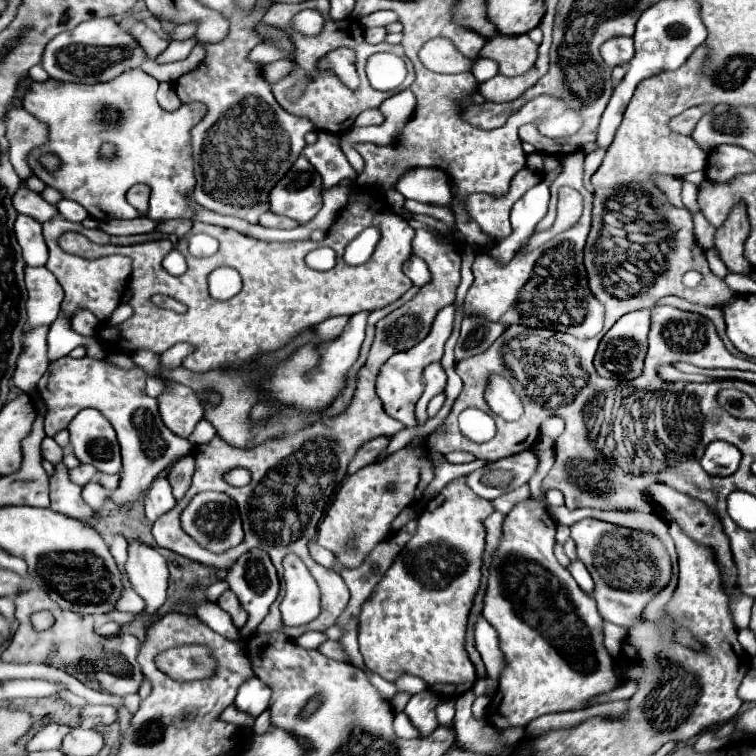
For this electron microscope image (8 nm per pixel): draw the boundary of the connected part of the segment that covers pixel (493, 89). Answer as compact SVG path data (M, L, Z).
M545 25L543 31L543 41L539 45L539 59L533 65L531 71L527 71L525 75L519 77L501 77L495 75L493 79L485 81L479 85L479 93L493 103L505 103L505 101L513 101L519 95L523 95L529 87L533 87L549 69L549 47L551 47L551 33L553 33L553 25Z

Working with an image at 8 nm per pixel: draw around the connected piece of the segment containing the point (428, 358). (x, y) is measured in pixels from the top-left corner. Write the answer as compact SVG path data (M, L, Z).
M453 305L445 307L437 319L433 321L433 327L429 331L429 335L419 343L415 345L413 349L409 351L403 351L403 353L395 353L391 359L387 359L387 363L379 369L379 375L377 375L377 395L379 399L383 401L383 407L385 407L385 413L397 421L401 421L405 427L413 427L417 421L415 421L415 403L417 399L421 397L423 393L423 369L433 363L433 361L439 361L443 357L443 345L445 341L449 339L451 331L453 331L453 317L455 317L455 309Z

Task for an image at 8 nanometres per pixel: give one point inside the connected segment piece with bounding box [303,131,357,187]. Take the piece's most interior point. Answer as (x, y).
(326, 157)

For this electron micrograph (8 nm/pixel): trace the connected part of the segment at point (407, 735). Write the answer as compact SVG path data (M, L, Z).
M397 713L395 715L395 733L401 739L415 739L415 737L419 737L417 729L411 725L411 721L409 721L409 717L405 717L405 713Z

